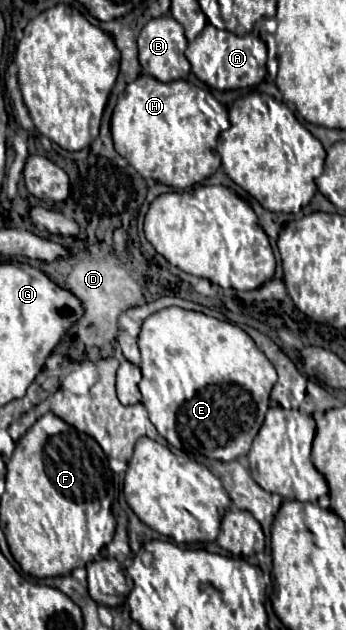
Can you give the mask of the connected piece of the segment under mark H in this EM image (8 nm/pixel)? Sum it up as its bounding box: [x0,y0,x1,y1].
[110,75,229,189]

